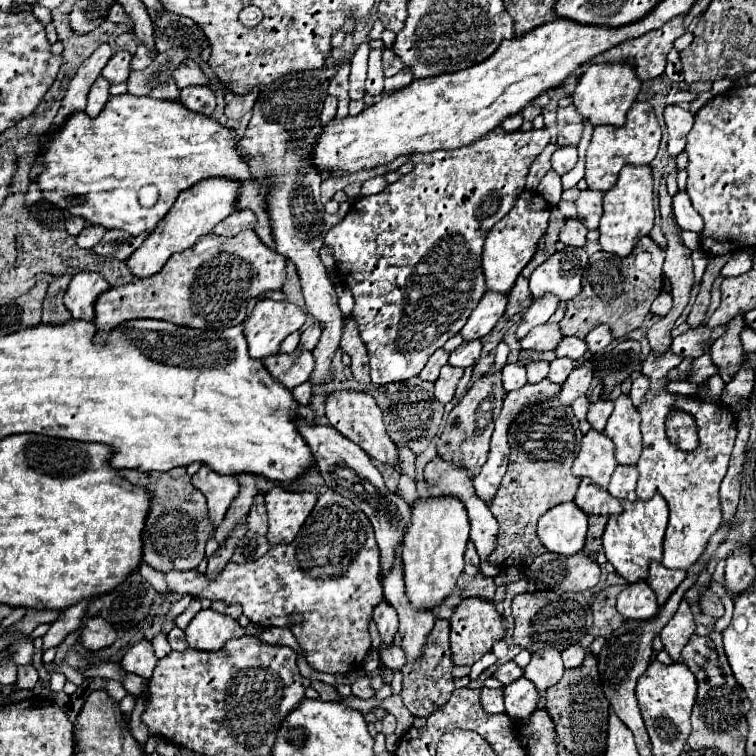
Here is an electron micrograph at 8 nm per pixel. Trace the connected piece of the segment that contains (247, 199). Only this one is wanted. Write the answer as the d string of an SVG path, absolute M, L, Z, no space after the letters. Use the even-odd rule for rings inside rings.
M131 94L111 96L97 118L85 112L73 112L57 130L41 136L37 158L41 160L43 172L35 182L47 202L71 210L73 216L137 236L157 226L181 190L209 176L235 176L245 182L237 208L249 208L257 214L259 222L255 232L273 248L263 192L255 186L235 146L233 130L217 124L209 116L187 110L181 102ZM147 184L159 188L159 200L151 208L141 206L137 198L139 190Z

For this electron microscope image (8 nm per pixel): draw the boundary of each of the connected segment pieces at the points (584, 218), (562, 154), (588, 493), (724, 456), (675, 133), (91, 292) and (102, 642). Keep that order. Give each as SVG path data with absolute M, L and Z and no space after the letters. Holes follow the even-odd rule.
M583 190L575 202L577 206L577 214L581 218L581 222L589 228L595 230L599 226L603 208L601 208L601 200L603 200L603 192L593 192L593 190Z
M563 146L557 148L551 156L551 166L553 170L561 176L565 172L569 172L573 166L577 164L577 148L575 146Z
M583 478L577 494L575 494L575 504L587 514L599 514L599 516L617 516L621 514L621 502L613 498L607 490L601 490L599 486L593 486L589 478Z
M671 350L663 356L649 354L643 362L641 372L651 378L651 390L647 394L647 402L639 406L641 412L641 434L643 434L643 452L637 462L639 480L637 480L637 496L641 500L649 500L655 494L661 494L669 504L669 526L663 540L663 560L661 564L671 570L689 570L705 552L709 538L721 526L721 504L719 504L719 484L727 472L727 464L731 458L731 450L735 444L735 416L729 408L715 406L709 402L701 402L693 396L677 396L665 392L665 376L671 368L681 362ZM671 408L685 410L693 414L699 426L699 448L693 452L683 452L673 446L665 436L665 416Z
M667 106L665 108L665 126L669 132L667 152L669 152L669 156L677 156L685 148L685 138L693 126L693 114L679 106Z
M81 270L73 274L65 292L65 306L77 320L93 320L93 302L101 290L107 290L109 282L99 272Z
M89 618L79 636L85 650L99 650L99 648L111 646L115 638L117 638L117 632L105 618Z

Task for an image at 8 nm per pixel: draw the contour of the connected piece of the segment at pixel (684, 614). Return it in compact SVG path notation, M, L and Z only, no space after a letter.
M683 600L675 612L675 616L663 626L661 630L661 640L665 650L669 652L671 660L677 662L681 658L681 648L685 646L685 642L689 640L689 636L695 632L695 622L693 622L693 614L691 608L687 604L687 600Z

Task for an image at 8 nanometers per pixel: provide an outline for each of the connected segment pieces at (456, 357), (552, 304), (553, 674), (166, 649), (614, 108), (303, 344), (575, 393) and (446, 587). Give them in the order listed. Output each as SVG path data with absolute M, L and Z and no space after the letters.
M471 340L463 342L449 354L449 366L459 366L459 368L469 368L473 366L481 356L481 340Z
M547 294L547 296L541 298L541 300L535 300L535 302L529 306L529 310L523 314L523 320L521 320L521 324L519 324L517 332L515 332L517 340L525 338L535 326L545 324L545 322L551 318L551 314L557 310L557 304L559 304L557 298L553 298L551 294Z
M541 650L531 654L531 662L525 668L525 678L529 678L539 692L557 684L563 676L563 660L557 650Z
M163 633L156 635L152 639L151 642L152 642L153 648L155 650L155 655L159 659L165 657L172 651L171 646L169 645L169 642L167 639L167 635L165 635Z
M603 62L603 64L589 64L587 70L581 74L577 88L573 92L573 104L583 118L587 118L593 126L599 124L613 124L621 126L625 122L627 110L633 106L641 88L641 80L635 74L635 68L625 62Z
M313 324L309 326L303 334L301 334L301 342L299 342L299 350L313 350L319 342L319 336L321 336L321 326L319 324Z
M589 364L575 368L569 374L569 378L565 380L563 388L561 388L561 394L559 394L561 404L563 406L571 406L575 398L585 396L587 390L589 390L589 386L591 386L591 378L593 378L593 374L591 374L591 366Z
M421 498L413 504L411 526L403 544L403 576L407 598L413 608L431 610L439 606L453 590L465 566L465 546L469 542L469 522L465 506L457 498Z

